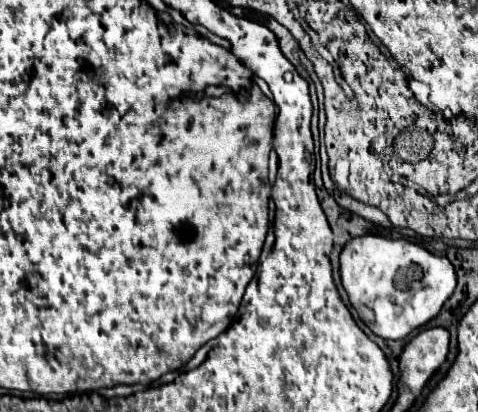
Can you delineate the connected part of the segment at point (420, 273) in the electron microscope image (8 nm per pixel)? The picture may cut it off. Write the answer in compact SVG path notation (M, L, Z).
M366 234L340 252L340 278L360 320L380 338L400 340L434 318L456 288L456 272L446 256L430 254L404 238L392 240Z

